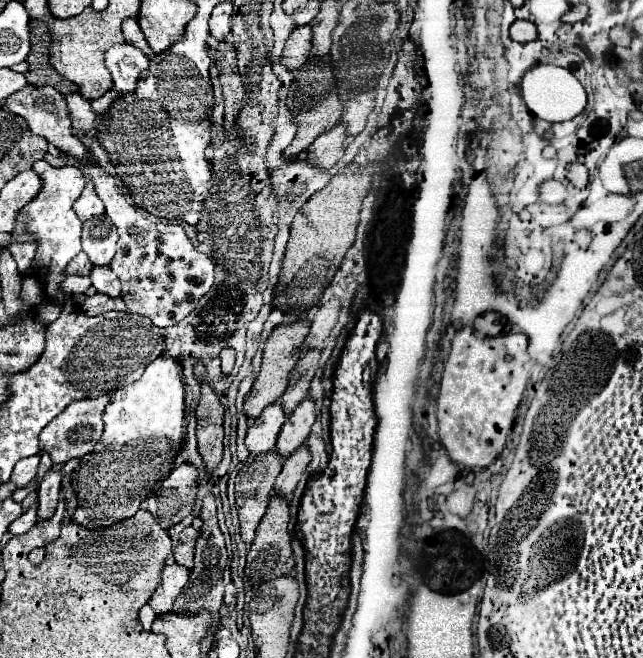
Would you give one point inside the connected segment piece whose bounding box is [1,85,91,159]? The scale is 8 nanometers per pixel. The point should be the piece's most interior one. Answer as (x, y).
(44, 108)

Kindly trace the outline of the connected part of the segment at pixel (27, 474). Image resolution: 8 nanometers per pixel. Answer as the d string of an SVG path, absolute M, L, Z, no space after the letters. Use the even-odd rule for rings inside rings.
M39 455L25 457L25 459L17 461L17 465L13 467L13 473L11 473L11 481L13 481L17 487L27 485L27 483L37 475L37 465L39 465L39 461L41 461Z

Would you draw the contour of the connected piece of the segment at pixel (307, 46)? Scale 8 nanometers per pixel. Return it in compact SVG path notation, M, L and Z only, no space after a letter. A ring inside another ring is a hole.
M311 25L295 27L291 39L285 45L281 61L287 69L295 71L307 61L307 57L311 55L311 49L313 49L313 45L311 45Z

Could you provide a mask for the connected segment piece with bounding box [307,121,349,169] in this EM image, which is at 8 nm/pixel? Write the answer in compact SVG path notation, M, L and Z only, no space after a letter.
M341 121L311 143L311 147L309 147L311 151L307 153L307 157L321 169L331 169L343 157L347 143L349 143L349 135Z

